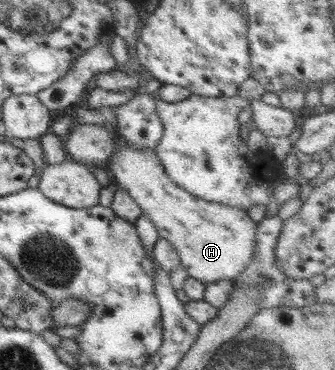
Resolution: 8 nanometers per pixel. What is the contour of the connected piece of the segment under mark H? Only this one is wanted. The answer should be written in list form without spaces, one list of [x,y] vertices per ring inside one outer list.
[[[120,138],[106,169],[111,173],[117,188],[127,191],[142,209],[143,215],[153,222],[158,229],[159,237],[172,243],[178,253],[180,264],[185,268],[189,277],[197,279],[205,285],[219,280],[234,280],[243,272],[243,269],[249,266],[256,250],[257,223],[251,220],[249,214],[242,209],[199,199],[187,193],[177,183],[169,179],[154,151],[155,149],[150,149],[150,147],[131,147],[126,140]]]

